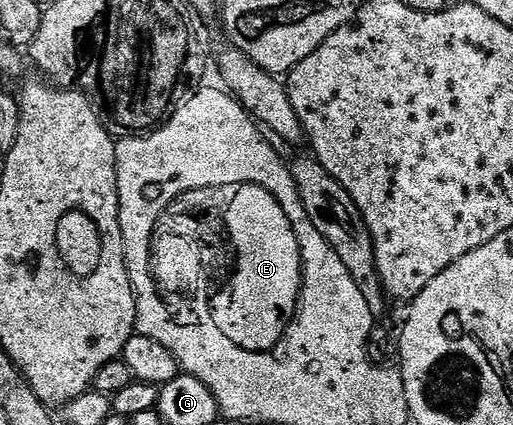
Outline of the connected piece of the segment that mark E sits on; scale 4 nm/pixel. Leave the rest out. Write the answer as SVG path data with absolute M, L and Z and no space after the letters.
M246 188L242 196L232 198L230 232L234 232L234 240L238 240L242 268L238 268L234 288L230 288L226 296L216 296L214 299L214 316L218 316L222 332L226 332L226 336L234 336L238 344L246 344L246 348L270 348L270 344L278 340L278 332L282 332L282 324L286 324L290 308L294 308L294 288L298 288L298 252L294 252L294 236L290 236L290 228L286 228L282 212L274 208L274 200L270 200L266 192L258 192L258 188Z

